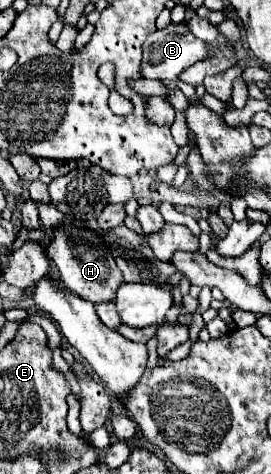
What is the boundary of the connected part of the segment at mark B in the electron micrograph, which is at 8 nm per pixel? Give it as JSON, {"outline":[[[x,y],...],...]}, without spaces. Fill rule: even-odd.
{"outline":[[[168,25],[146,39],[142,55],[142,77],[144,79],[172,79],[194,65],[196,61],[208,57],[208,45],[190,35],[180,25]]]}

